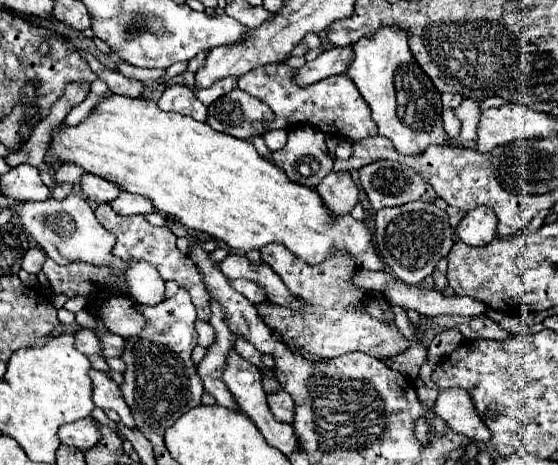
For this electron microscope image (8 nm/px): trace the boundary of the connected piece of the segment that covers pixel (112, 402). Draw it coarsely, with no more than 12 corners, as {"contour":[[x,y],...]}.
{"contour":[[89,369],[93,403],[113,409],[123,425],[135,427],[121,391],[103,371]]}

